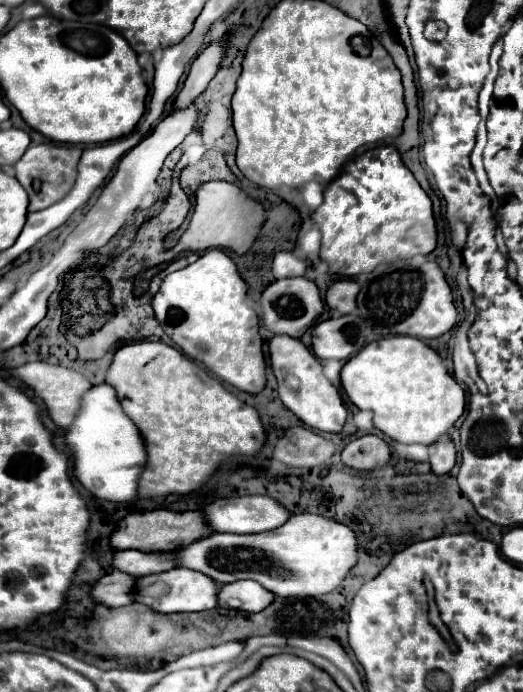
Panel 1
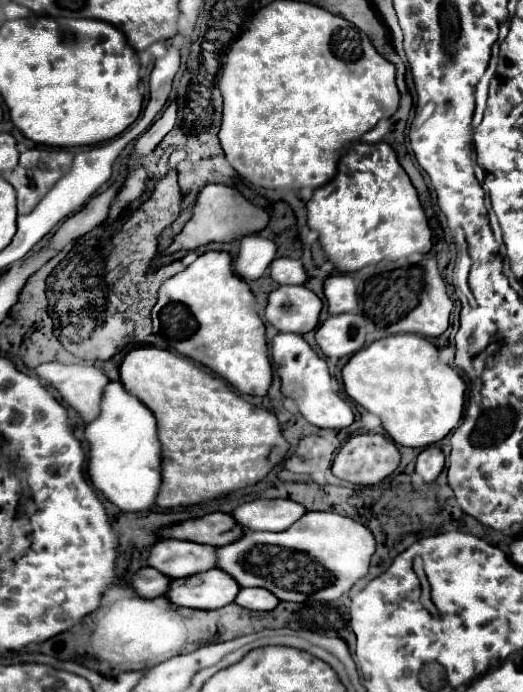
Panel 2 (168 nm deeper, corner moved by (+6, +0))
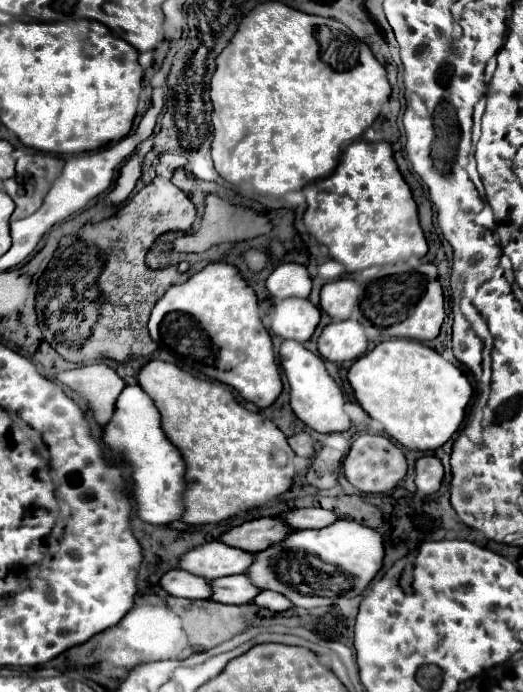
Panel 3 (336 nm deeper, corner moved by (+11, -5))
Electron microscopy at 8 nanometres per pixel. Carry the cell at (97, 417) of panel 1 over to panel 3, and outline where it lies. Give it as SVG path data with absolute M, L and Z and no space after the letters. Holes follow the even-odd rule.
M127 386L117 400L117 412L107 424L103 442L115 450L127 466L131 466L131 492L137 500L137 514L143 522L155 526L169 526L181 520L185 506L185 462L181 452L167 440L161 428L161 414L157 412L155 402L145 396L145 390L139 386Z

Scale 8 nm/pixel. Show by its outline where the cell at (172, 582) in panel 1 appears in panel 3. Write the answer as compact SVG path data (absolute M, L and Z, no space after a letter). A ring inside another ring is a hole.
M227 576L221 580L213 580L213 600L223 604L249 604L261 592L249 576Z

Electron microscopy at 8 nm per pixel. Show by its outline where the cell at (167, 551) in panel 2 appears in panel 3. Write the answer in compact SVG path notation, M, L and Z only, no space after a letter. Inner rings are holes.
M207 542L187 552L181 558L179 568L187 572L197 572L197 576L209 576L213 580L233 574L245 574L253 562L253 552L245 552L241 548L233 548L221 542Z

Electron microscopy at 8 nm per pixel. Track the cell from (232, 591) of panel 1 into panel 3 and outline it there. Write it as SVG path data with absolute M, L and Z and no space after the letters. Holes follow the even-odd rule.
M263 590L261 596L257 596L257 600L253 600L255 604L261 604L261 608L273 608L277 612L283 612L287 608L291 608L293 604L289 604L289 600L285 600L283 594L279 592L271 592L271 590Z

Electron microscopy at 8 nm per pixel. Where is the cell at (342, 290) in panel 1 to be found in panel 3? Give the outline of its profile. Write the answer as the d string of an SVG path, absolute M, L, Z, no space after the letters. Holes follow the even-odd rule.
M339 278L329 282L321 290L321 308L333 320L347 320L357 304L359 284L351 278Z

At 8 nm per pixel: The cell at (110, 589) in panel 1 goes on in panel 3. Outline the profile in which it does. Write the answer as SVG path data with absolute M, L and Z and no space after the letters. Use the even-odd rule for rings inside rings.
M171 570L161 578L161 586L171 594L171 596L181 596L181 598L199 598L207 600L211 598L211 580L203 576L195 576L185 570Z

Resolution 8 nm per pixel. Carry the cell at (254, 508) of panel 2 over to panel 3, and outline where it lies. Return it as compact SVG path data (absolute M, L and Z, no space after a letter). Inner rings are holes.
M295 508L291 512L285 512L285 516L289 516L289 524L297 524L297 530L325 528L339 520L335 512L323 508Z

